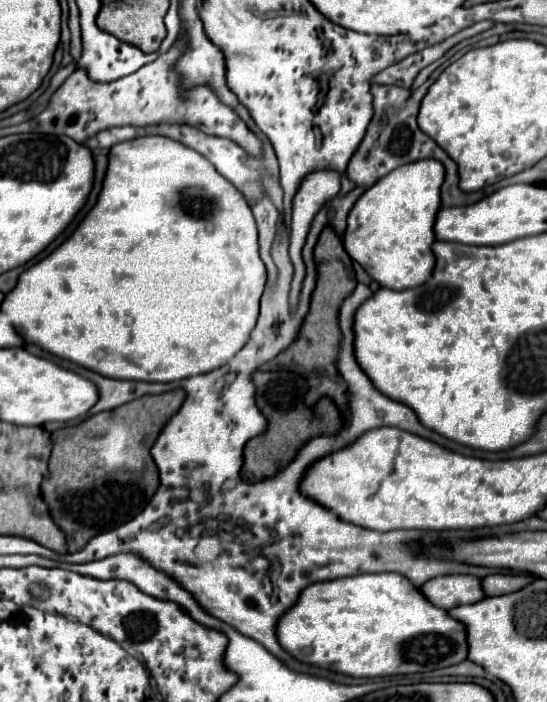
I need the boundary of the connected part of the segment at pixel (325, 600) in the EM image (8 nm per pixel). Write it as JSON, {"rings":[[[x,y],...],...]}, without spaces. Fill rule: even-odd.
{"rings":[[[365,573],[309,585],[281,617],[277,637],[295,659],[351,677],[423,673],[457,665],[469,655],[467,627],[435,607],[401,573]]]}

